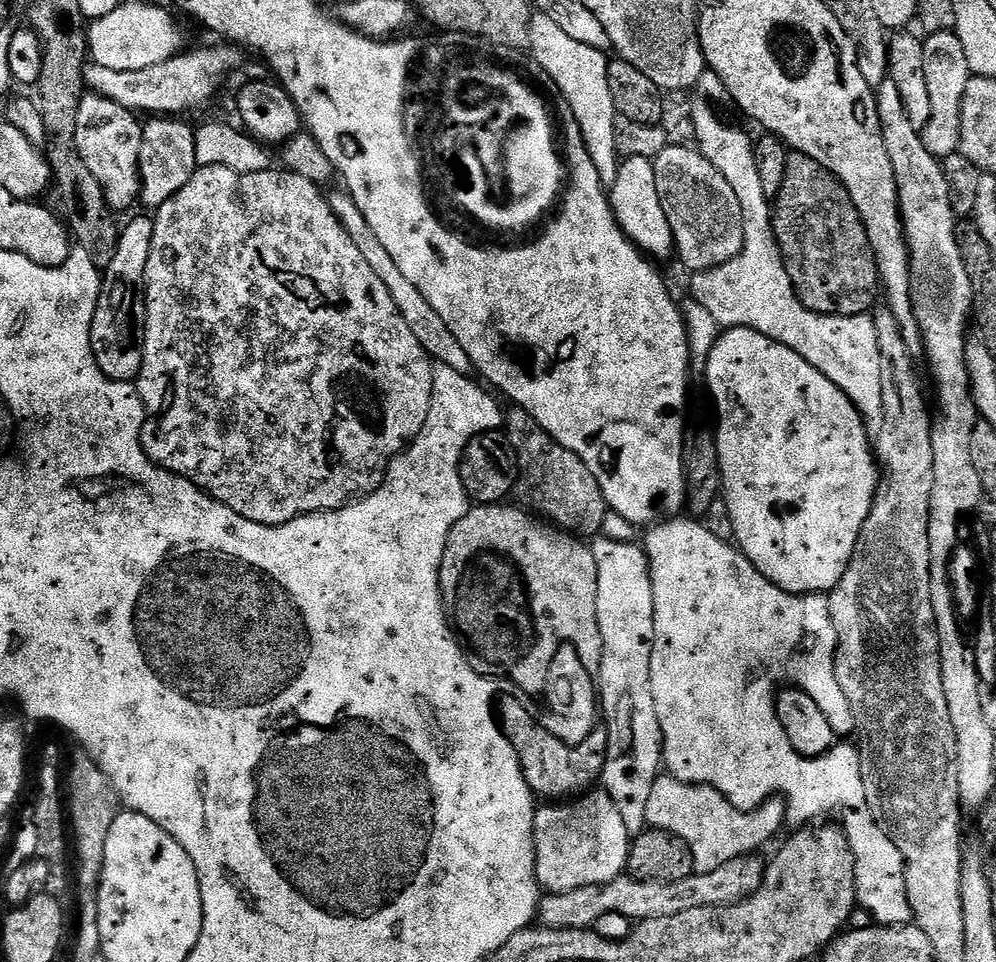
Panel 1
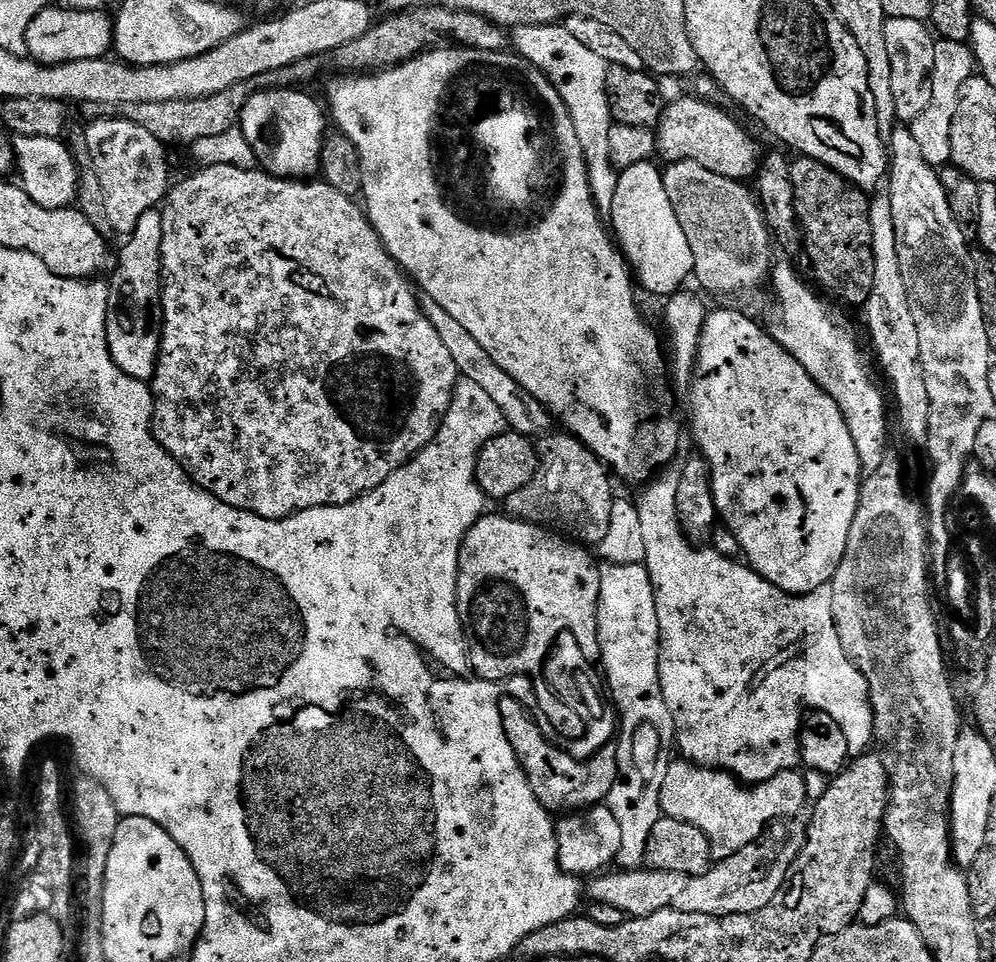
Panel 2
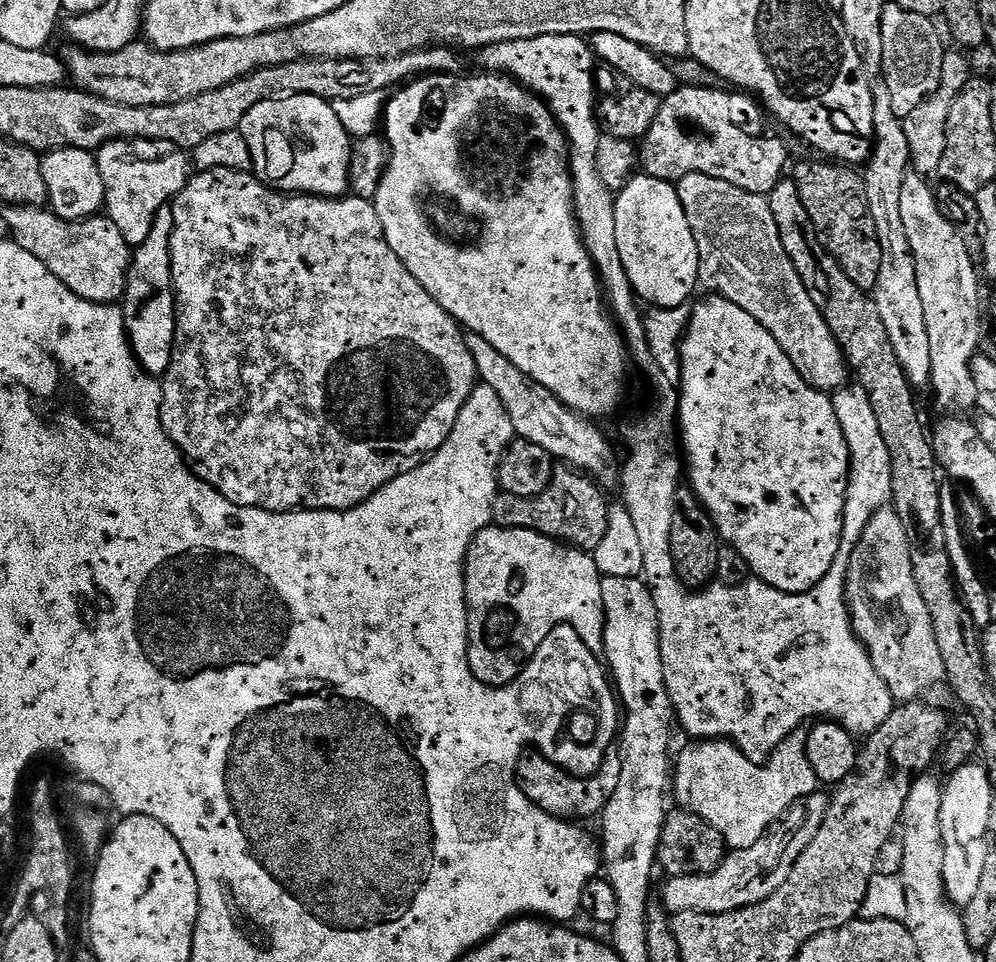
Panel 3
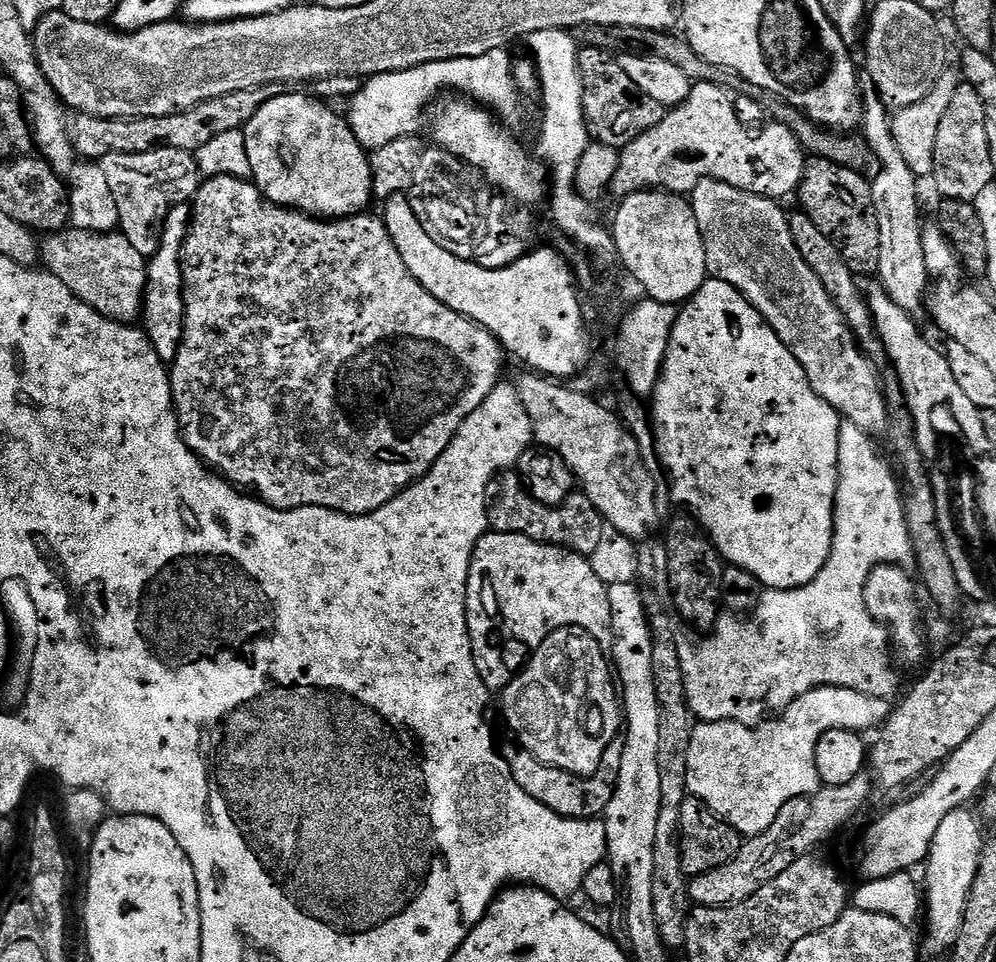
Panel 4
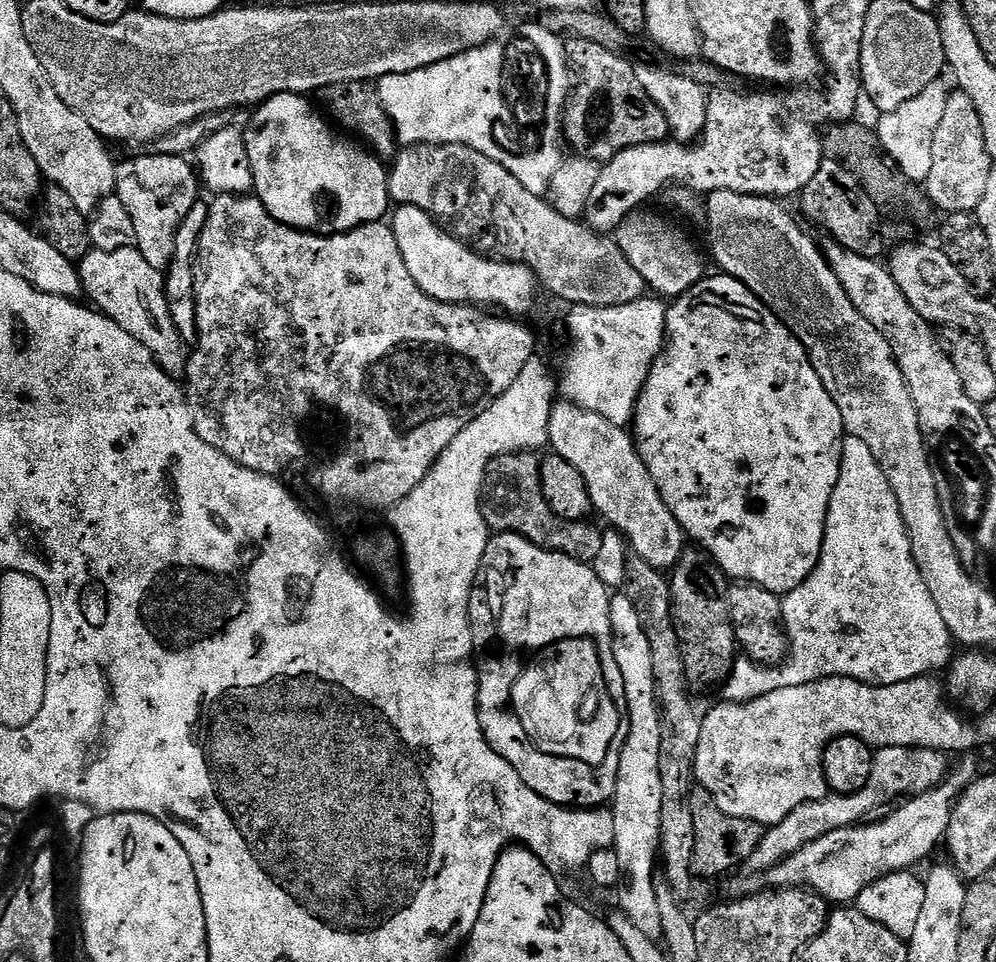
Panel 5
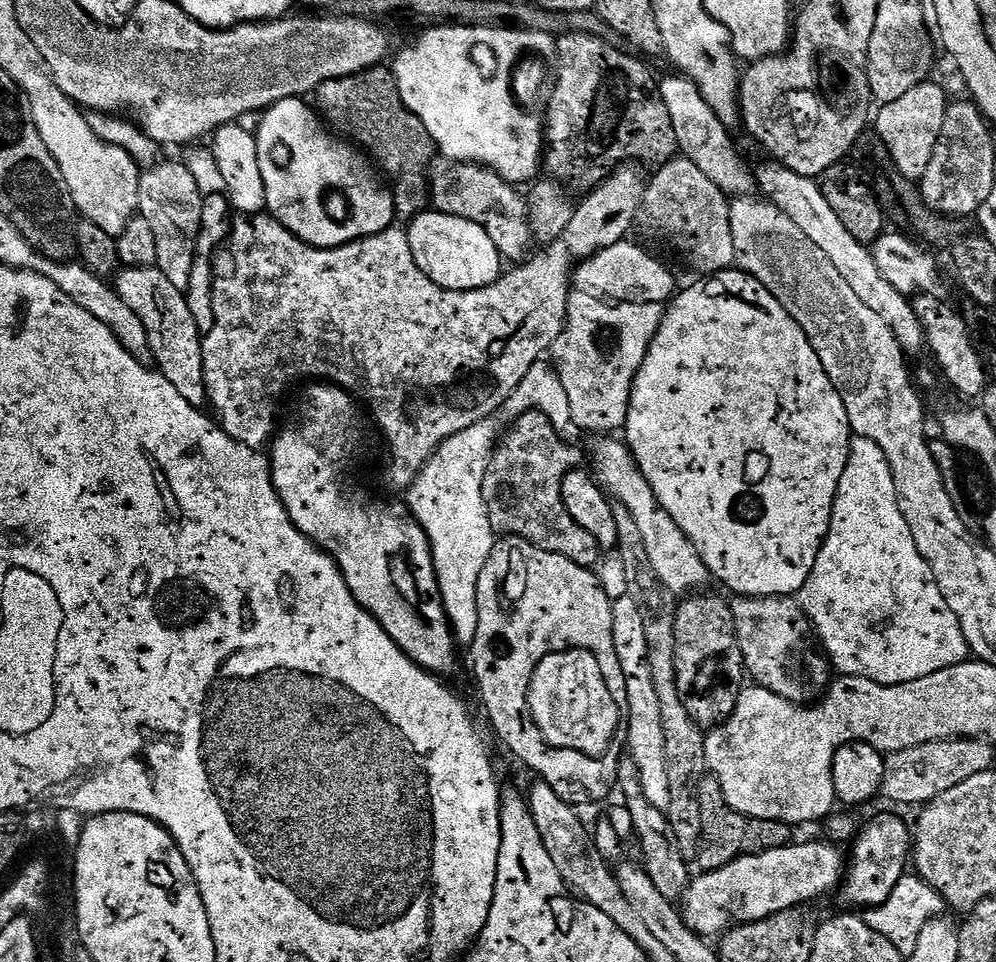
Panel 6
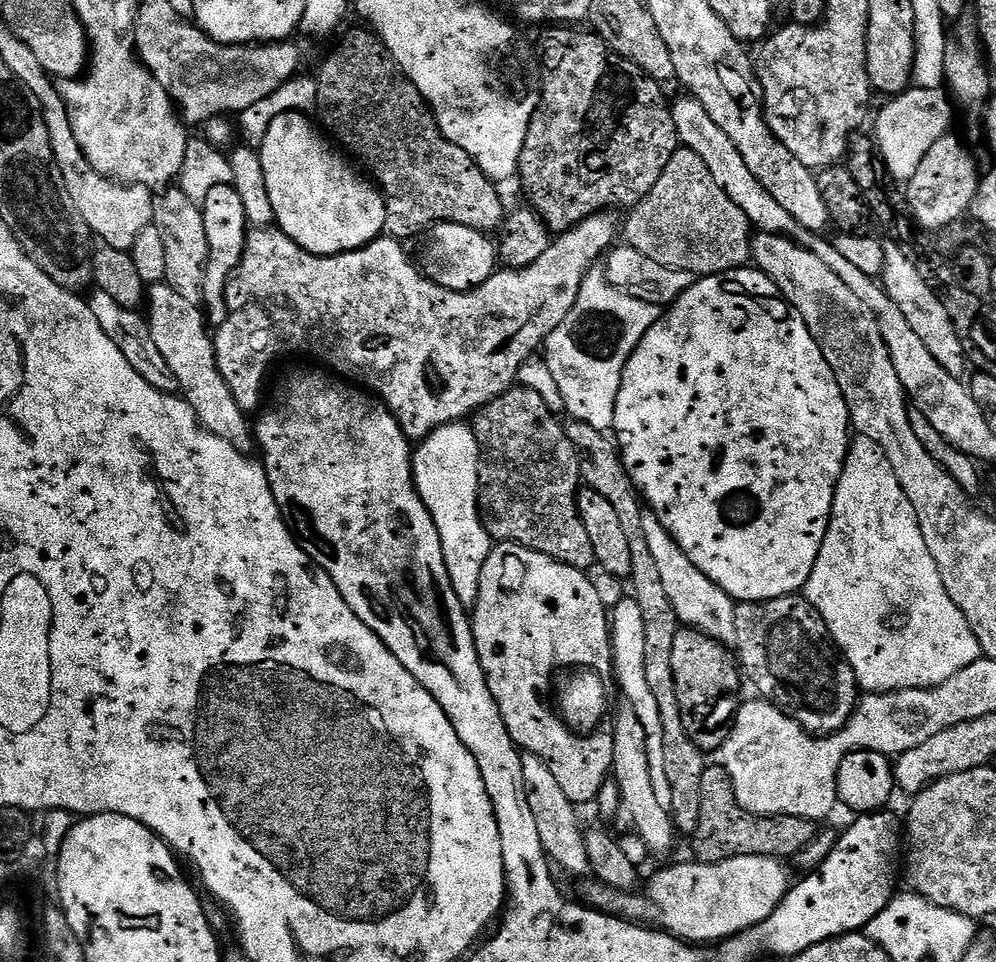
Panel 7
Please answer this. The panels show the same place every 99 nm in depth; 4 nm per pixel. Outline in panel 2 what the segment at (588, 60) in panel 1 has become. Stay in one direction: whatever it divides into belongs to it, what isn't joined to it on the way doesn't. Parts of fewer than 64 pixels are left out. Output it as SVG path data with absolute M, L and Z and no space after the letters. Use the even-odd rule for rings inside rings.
M555 24L511 29L510 44L525 60L542 70L542 74L546 74L546 78L554 82L558 94L562 94L562 102L566 102L570 118L574 118L574 131L578 133L578 142L582 142L582 154L588 167L590 190L596 209L600 211L601 217L611 217L620 172L610 162L610 130L614 123L608 105L610 65L598 58L598 54L586 50L586 46L582 46L582 42L578 42L578 38L574 38L574 34L570 34L567 27Z

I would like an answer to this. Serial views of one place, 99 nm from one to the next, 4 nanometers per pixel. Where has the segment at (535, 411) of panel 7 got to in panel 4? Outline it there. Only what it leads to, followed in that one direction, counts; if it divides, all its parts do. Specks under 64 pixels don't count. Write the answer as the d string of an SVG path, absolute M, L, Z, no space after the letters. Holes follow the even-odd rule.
M505 470L493 476L490 486L486 486L486 510L488 511L488 527L493 532L506 534L522 534L534 542L553 544L559 548L569 548L580 556L591 557L601 541L604 519L596 513L592 503L581 499L580 520L564 520L563 511L548 508L539 504L528 489L524 487L520 473L516 470Z

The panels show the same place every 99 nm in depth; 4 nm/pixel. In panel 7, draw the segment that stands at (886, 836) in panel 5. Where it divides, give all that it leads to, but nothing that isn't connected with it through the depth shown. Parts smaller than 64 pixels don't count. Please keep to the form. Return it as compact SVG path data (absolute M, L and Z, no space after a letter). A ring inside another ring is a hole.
M739 856L717 864L691 863L654 873L648 880L648 900L663 931L696 946L707 945L707 940L727 940L770 918L790 887L788 872L780 865L783 863L770 856Z

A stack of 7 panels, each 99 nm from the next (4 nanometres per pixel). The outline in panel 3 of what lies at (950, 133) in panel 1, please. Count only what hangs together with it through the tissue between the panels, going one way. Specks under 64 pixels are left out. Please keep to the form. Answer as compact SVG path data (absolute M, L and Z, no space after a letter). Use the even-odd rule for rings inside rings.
M945 51L942 58L942 82L938 82L938 90L934 90L934 94L930 94L930 98L926 98L926 102L922 102L922 106L918 106L918 110L912 111L902 120L906 132L906 142L910 146L912 155L911 171L917 172L919 176L925 178L935 177L940 171L942 153L946 150L946 122L950 118L950 106L954 102L954 98L958 98L962 86L966 86L966 82L973 79L974 76L967 58L964 57L967 55L963 51L955 51Z

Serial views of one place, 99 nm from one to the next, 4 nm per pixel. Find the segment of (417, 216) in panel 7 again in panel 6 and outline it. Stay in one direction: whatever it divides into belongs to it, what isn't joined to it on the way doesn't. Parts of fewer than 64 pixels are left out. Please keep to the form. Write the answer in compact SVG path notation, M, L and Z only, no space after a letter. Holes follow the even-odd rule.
M387 67L367 68L356 74L328 80L316 89L314 108L329 129L335 130L341 137L347 138L353 145L363 149L378 165L379 171L385 177L388 175L392 179L390 191L396 201L397 217L411 218L418 216L429 207L428 175L430 165L434 160L434 145L420 124L419 118L402 102L400 92L396 88L396 79Z

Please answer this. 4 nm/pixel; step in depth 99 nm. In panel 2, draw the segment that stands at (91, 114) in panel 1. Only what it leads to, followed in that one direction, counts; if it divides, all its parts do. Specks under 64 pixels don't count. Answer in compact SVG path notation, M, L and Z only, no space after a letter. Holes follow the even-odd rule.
M115 119L94 121L85 130L84 140L88 143L88 156L92 159L96 180L100 183L104 216L120 238L126 238L134 226L138 226L138 218L142 218L146 210L163 205L170 191L168 156L164 153L166 145L154 138L154 134L129 120Z

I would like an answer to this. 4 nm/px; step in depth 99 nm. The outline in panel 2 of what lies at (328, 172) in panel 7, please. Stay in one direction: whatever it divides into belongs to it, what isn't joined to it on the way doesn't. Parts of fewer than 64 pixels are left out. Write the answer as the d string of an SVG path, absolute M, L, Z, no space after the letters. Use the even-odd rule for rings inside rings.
M270 88L267 90L253 91L252 97L246 102L246 106L240 115L238 125L243 132L246 142L256 155L257 165L269 176L278 176L281 178L312 178L320 172L320 151L324 148L324 137L326 127L326 112L321 104L312 96L307 96L304 90L290 88Z

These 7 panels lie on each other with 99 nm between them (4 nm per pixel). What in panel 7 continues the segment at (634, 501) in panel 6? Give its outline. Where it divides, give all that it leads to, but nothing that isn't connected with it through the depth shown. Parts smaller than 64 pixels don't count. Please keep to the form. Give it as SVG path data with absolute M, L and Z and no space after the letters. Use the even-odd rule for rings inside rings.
M651 510L644 512L642 534L646 534L646 546L650 546L650 555L654 557L654 562L658 565L663 589L666 590L670 605L672 605L679 623L685 628L697 628L699 632L705 632L707 636L719 640L725 646L735 645L736 604L732 597L727 596L714 582L710 582L710 578L706 578L706 574L702 574L702 570L698 570L698 566L694 566L694 562L690 562L690 558L686 558L686 550L682 550L682 546L678 546L678 542L674 542L674 538L666 530L666 526L662 526L662 522L658 522L658 518Z

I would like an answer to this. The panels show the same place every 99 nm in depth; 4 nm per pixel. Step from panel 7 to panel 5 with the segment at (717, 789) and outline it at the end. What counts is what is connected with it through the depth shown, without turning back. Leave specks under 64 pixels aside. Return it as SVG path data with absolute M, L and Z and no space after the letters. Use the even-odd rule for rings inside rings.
M696 786L688 796L687 804L694 818L694 838L697 839L693 856L692 875L712 880L715 876L724 876L736 867L747 865L748 859L758 850L766 828L758 822L750 822L746 818L734 818L734 814L726 814L718 810L714 798L706 789Z

